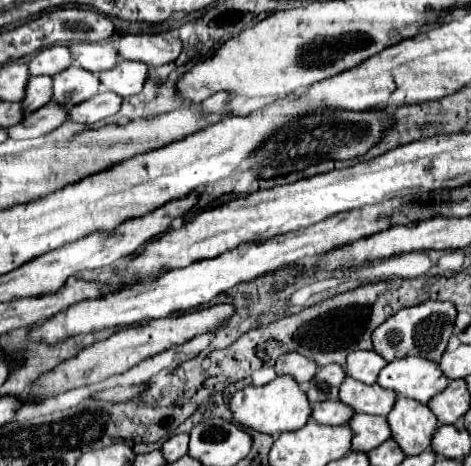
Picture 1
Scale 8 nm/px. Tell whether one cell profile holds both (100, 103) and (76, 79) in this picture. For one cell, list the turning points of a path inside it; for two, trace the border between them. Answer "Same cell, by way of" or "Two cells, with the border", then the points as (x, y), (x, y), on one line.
Two cells, with the border (66, 109), (70, 105), (80, 104), (86, 99), (92, 98), (102, 90)

